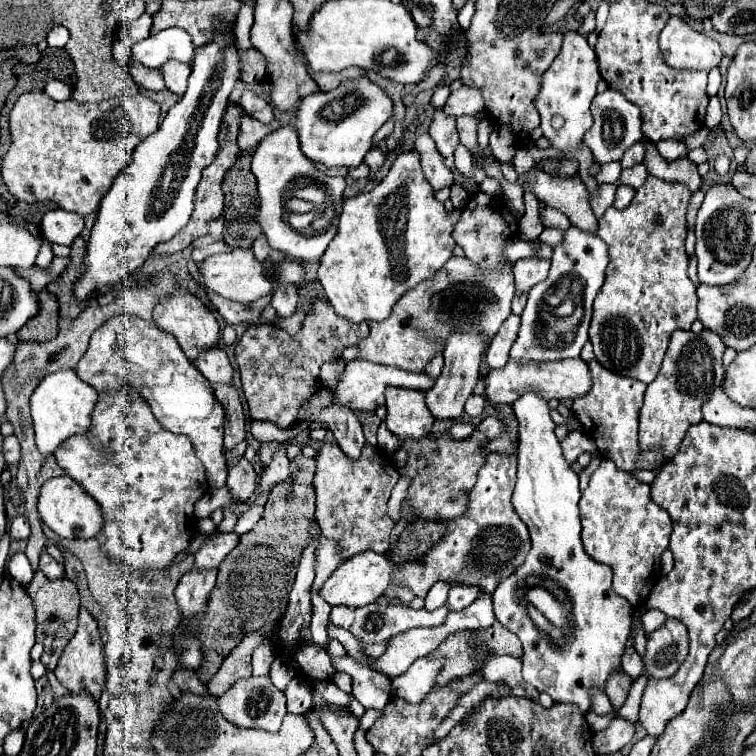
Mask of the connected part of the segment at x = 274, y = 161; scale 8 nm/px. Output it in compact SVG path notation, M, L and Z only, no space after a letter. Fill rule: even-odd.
M293 124L289 126L281 126L279 130L275 130L273 134L265 136L255 154L253 154L253 164L251 164L251 172L257 178L257 190L259 190L259 200L261 200L261 208L257 214L257 220L263 228L263 234L267 236L269 244L275 246L277 250L281 250L287 258L299 260L299 262L317 262L323 252L327 250L329 242L333 240L333 236L337 234L337 224L339 224L339 216L323 216L325 218L325 226L321 228L319 234L303 234L293 230L291 224L287 224L285 220L285 208L283 208L283 190L293 182L293 180L301 180L301 178L311 178L311 180L319 180L323 184L323 174L315 168L315 164L301 152L299 140L297 140L297 130Z

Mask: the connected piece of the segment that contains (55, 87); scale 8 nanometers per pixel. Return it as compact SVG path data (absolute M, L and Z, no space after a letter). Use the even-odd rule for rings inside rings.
M51 80L47 86L45 86L45 92L55 98L55 100L67 100L71 96L71 88L67 84L63 84L61 80Z

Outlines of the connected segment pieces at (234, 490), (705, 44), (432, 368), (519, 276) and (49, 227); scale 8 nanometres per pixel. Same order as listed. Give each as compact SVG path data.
M237 458L231 464L227 464L227 488L233 498L237 500L249 500L249 496L255 490L255 470L247 458Z
M671 16L659 36L661 52L671 68L677 70L711 70L721 62L719 44L689 28L679 16Z
M439 354L439 356L435 356L435 358L429 362L429 366L425 368L425 374L435 382L435 380L441 376L441 368L443 368L443 356Z
M521 258L513 264L517 292L529 292L537 282L547 278L549 262L537 258Z
M61 208L49 210L41 220L41 232L43 236L53 244L65 244L71 246L73 240L83 230L83 216L77 212L67 212Z

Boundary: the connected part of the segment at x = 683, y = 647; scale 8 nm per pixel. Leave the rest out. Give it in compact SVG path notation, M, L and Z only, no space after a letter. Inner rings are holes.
M667 618L665 624L647 638L645 668L651 678L669 678L685 662L689 652L689 630L675 618Z

